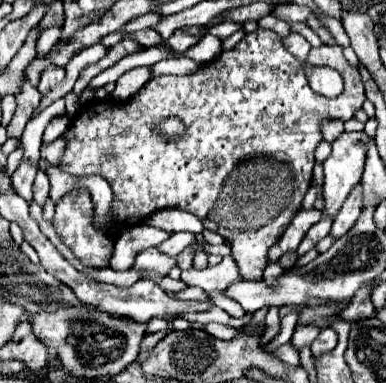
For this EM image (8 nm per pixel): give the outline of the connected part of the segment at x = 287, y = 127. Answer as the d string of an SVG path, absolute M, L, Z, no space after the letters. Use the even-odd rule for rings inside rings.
M257 28L255 32L251 34L245 34L245 38L231 50L223 50L213 62L201 66L197 72L193 74L185 74L185 76L161 76L161 78L153 78L149 80L137 94L137 98L133 100L127 100L125 104L107 104L109 100L91 100L87 104L81 106L79 110L79 116L75 118L75 122L69 126L69 130L65 132L65 138L69 138L69 144L67 144L67 150L65 154L61 156L61 166L63 166L63 172L69 172L73 176L91 176L91 174L99 174L103 176L111 188L113 188L113 216L115 220L123 222L123 224L139 224L143 222L145 218L149 218L155 210L163 210L163 208L179 208L179 210L187 210L191 214L195 214L203 224L205 228L221 234L229 244L231 244L231 256L235 258L237 262L237 268L239 268L239 276L241 280L249 280L249 282L259 282L263 280L263 270L267 266L267 254L269 254L269 248L273 244L277 244L277 240L283 236L285 228L289 226L289 222L295 218L295 214L301 210L301 202L303 202L303 196L305 192L309 190L311 186L311 178L313 178L313 166L315 166L315 148L319 146L319 142L323 140L323 134L321 134L321 124L325 120L351 120L355 116L355 112L363 106L365 102L365 88L363 88L363 82L361 82L361 74L357 68L353 68L343 52L341 52L341 46L333 44L333 46L321 46L321 48L311 48L311 54L307 56L307 62L303 66L303 62L299 62L293 54L287 52L287 48L283 46L283 40L277 32L273 30L265 30L265 28ZM307 66L331 66L335 68L343 80L345 80L345 90L341 96L337 98L325 98L317 92L311 90L309 82L307 82L307 74L305 74L305 68ZM167 116L179 116L185 124L185 134L177 140L163 140L161 136L157 136L155 132L155 122L161 120L161 118L167 118ZM243 160L259 160L259 164L267 164L267 168L271 168L271 164L287 164L287 168L291 168L291 172L267 172L267 180L251 180L251 176L239 176L239 180L235 180L235 168L239 168L239 164L243 164ZM273 206L287 206L279 216L273 218Z

